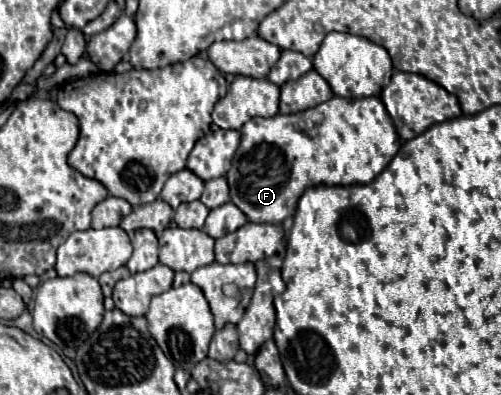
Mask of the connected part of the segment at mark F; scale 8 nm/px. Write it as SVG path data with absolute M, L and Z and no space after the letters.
M333 96L297 114L249 120L241 128L241 144L225 178L231 186L231 202L251 222L275 224L295 214L303 190L311 186L371 182L385 170L399 148L399 134L381 98L347 100Z

